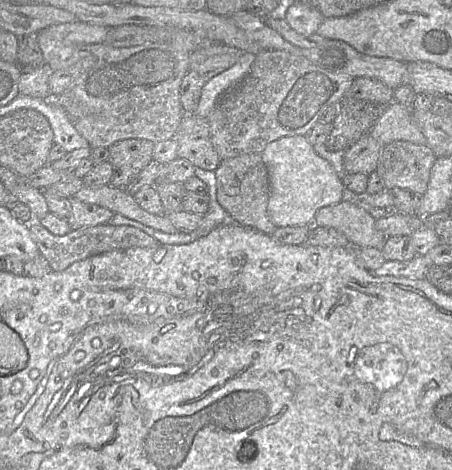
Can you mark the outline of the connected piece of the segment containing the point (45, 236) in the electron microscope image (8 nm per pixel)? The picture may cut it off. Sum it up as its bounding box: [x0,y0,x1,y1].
[28,221,160,272]

